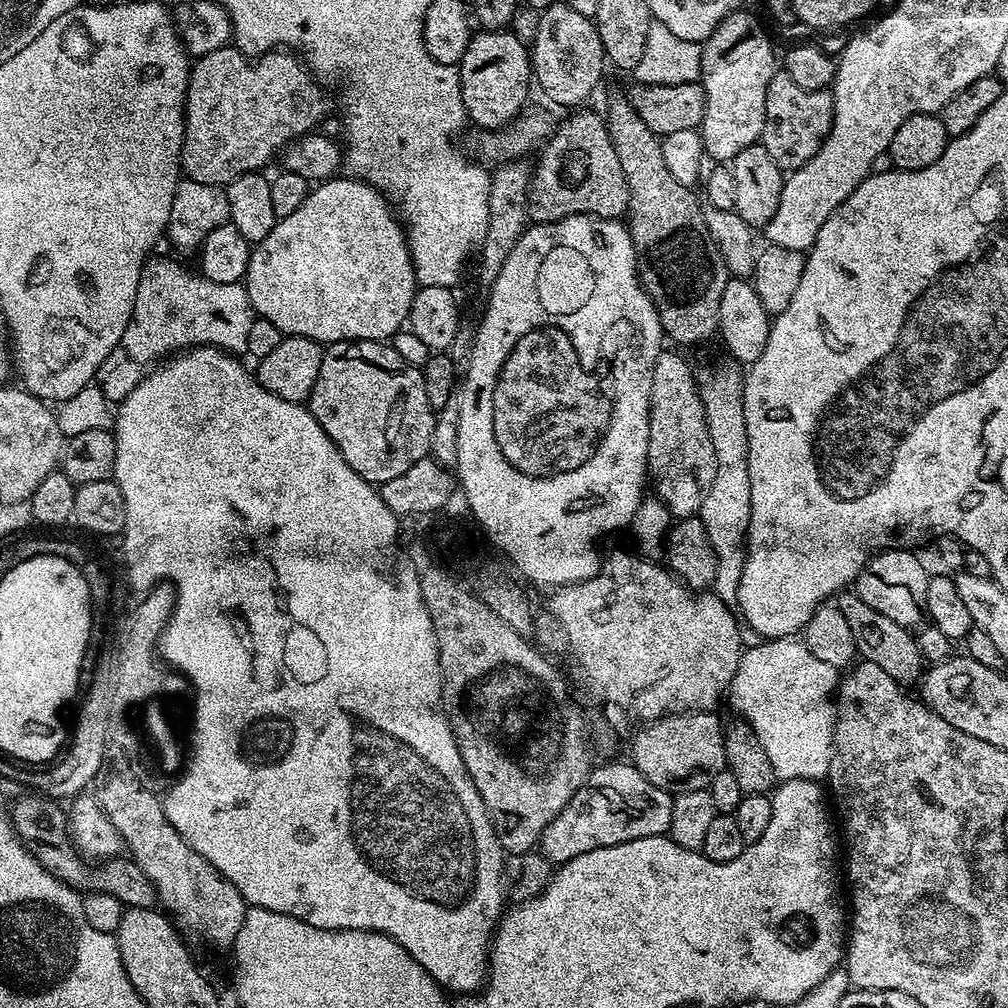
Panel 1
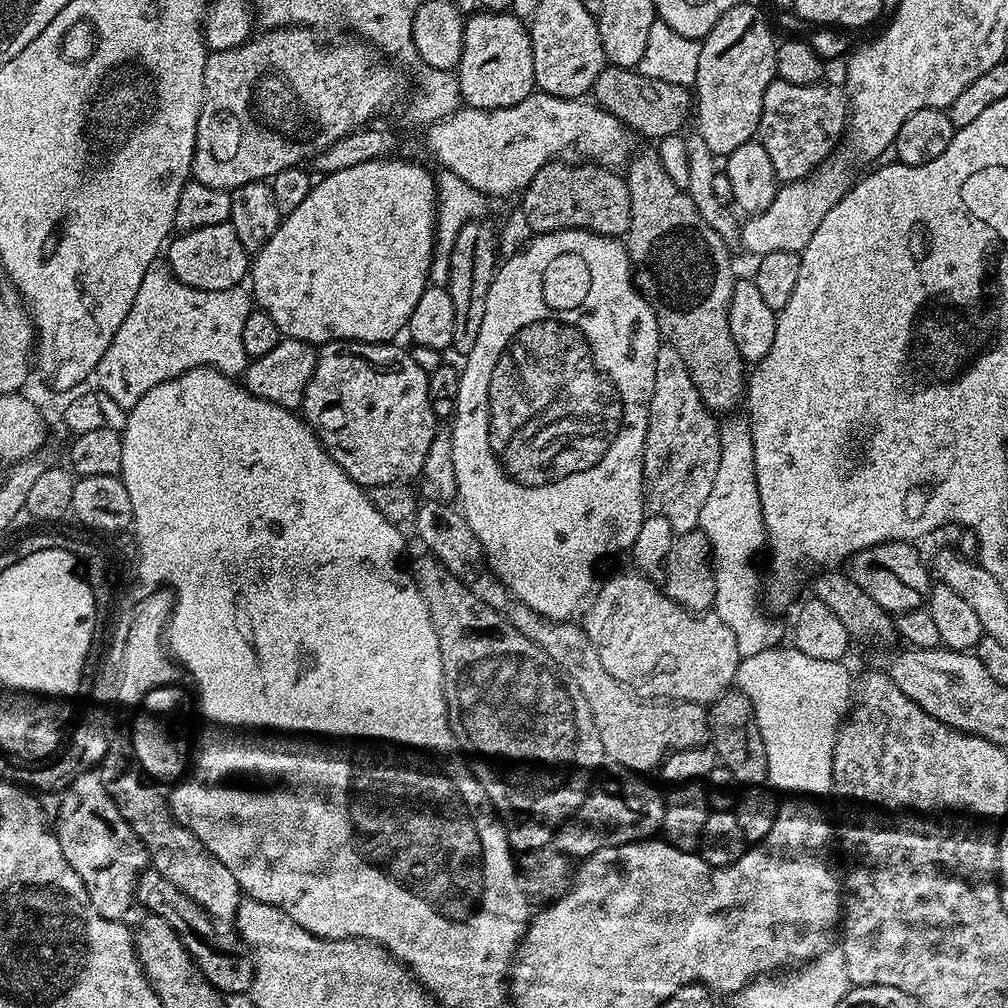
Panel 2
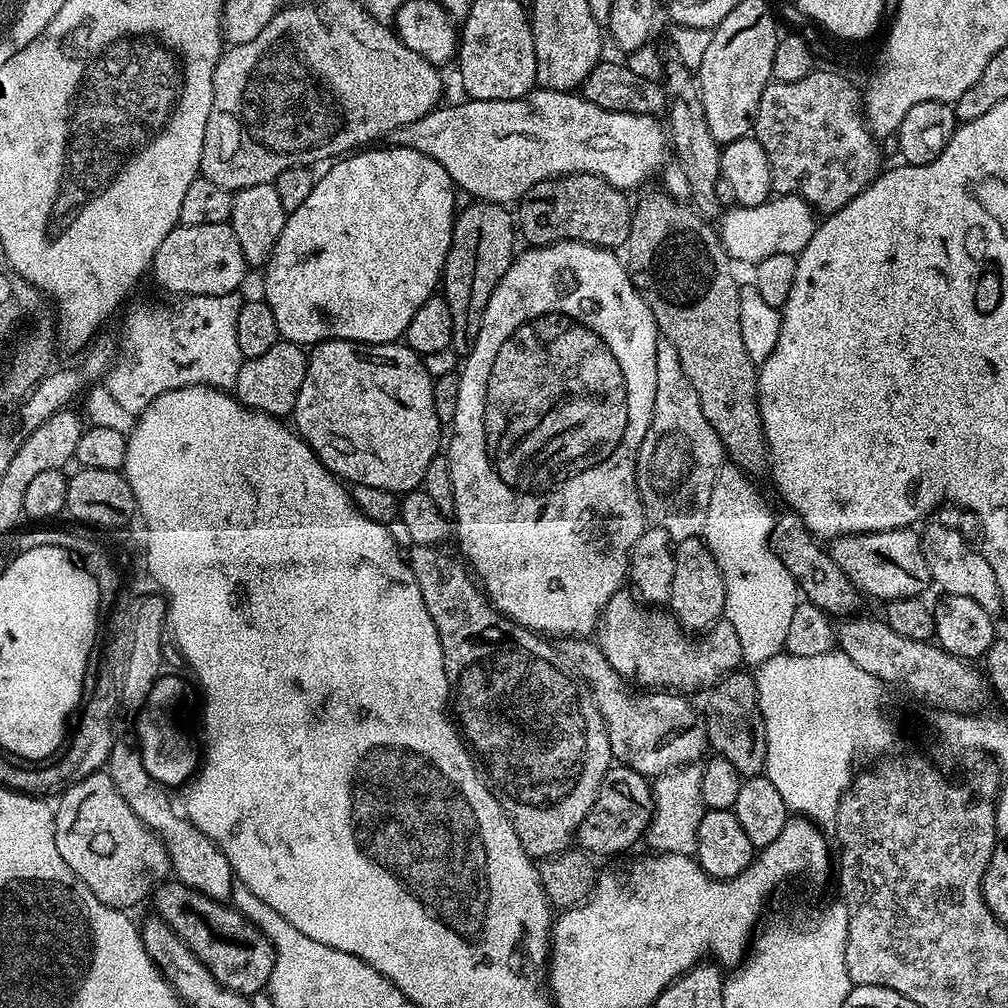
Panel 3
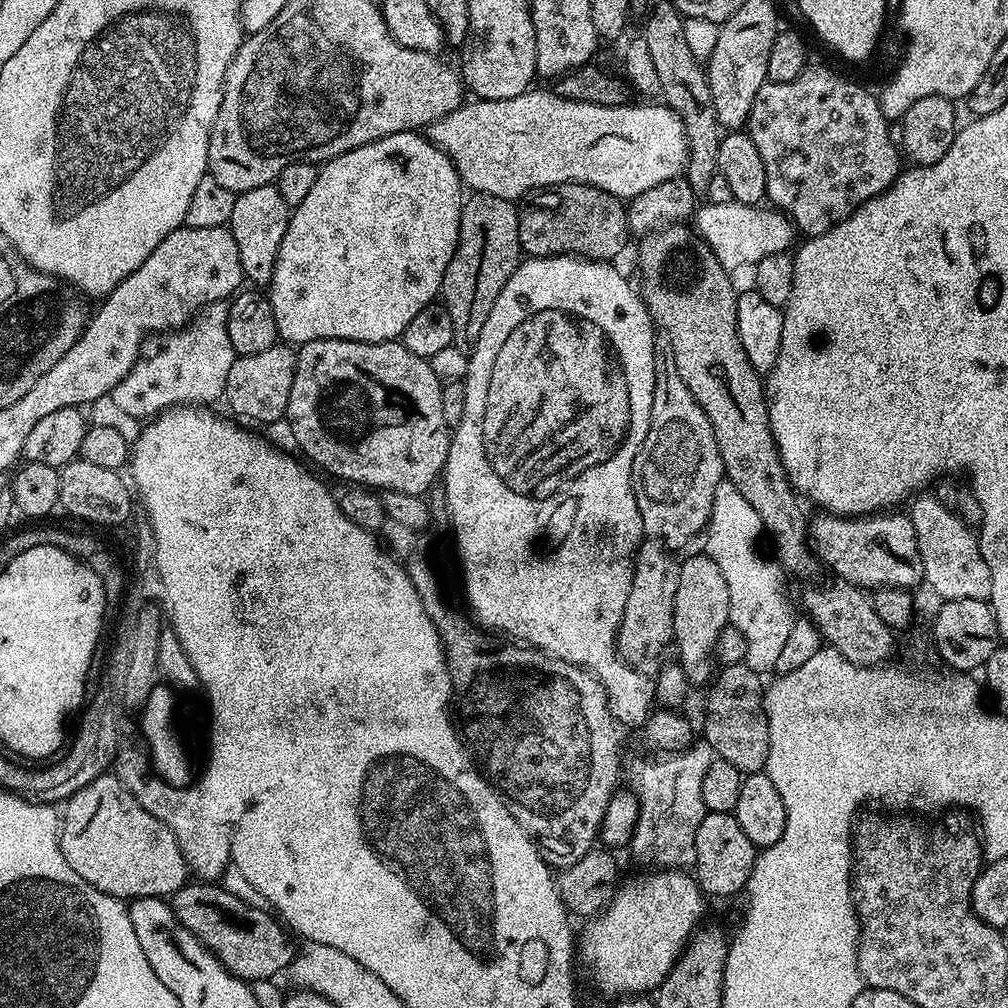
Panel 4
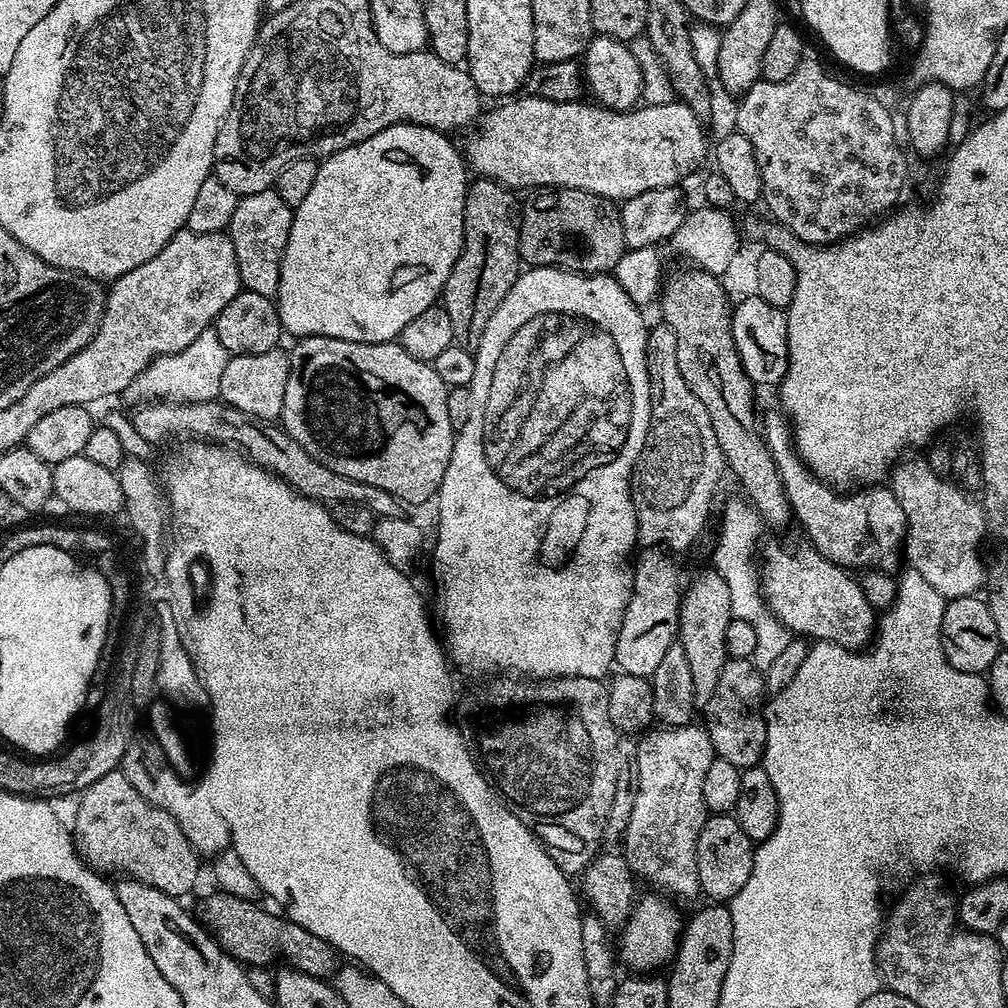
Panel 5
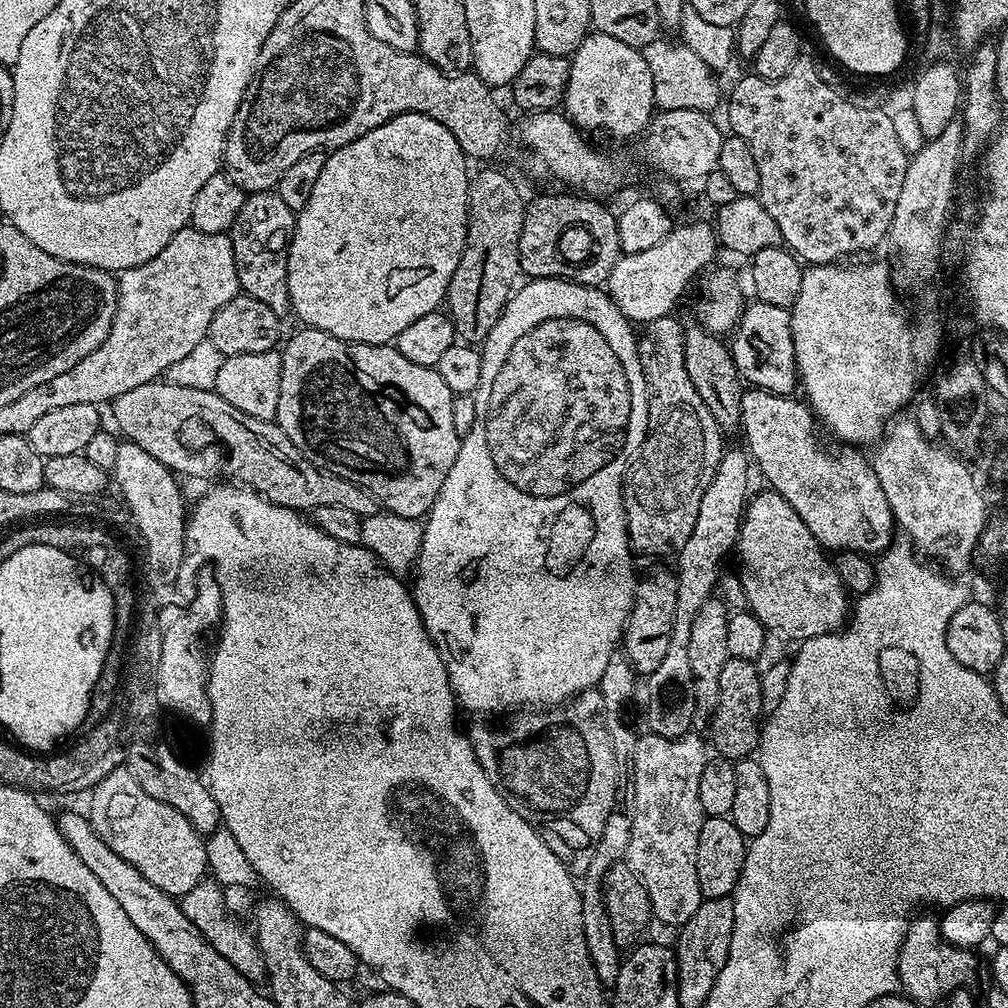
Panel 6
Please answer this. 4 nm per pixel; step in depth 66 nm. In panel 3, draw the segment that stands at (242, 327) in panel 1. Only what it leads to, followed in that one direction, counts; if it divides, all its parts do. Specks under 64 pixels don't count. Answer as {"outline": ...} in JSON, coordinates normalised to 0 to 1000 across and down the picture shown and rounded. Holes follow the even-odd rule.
{"outline":[[[237,291],[182,295],[163,306],[141,304],[129,311],[103,382],[122,406],[139,412],[145,403],[169,387],[188,382],[231,386],[242,354],[236,344],[236,310],[242,301]]]}

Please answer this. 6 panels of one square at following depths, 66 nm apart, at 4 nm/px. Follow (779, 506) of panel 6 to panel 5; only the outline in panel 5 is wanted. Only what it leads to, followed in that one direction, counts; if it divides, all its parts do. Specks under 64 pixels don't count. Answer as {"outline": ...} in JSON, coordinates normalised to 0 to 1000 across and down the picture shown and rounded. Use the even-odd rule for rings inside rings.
{"outline":[[[801,538],[790,540],[787,544],[782,540],[766,540],[759,548],[757,545],[756,552],[754,585],[758,588],[758,596],[766,610],[777,617],[783,627],[806,637],[830,639],[846,645],[860,644],[866,638],[871,626],[871,607],[859,595],[850,572],[843,569],[842,564],[823,558]]]}

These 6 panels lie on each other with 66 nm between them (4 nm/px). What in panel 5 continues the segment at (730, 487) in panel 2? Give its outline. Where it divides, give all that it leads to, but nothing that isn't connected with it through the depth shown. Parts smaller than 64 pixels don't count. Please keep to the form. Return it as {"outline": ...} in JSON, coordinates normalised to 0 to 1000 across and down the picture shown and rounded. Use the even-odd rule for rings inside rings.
{"outline":[[[733,495],[722,496],[718,500],[718,509],[714,512],[714,533],[711,534],[710,545],[706,548],[705,563],[712,569],[716,569],[720,581],[724,584],[724,605],[727,612],[748,621],[750,637],[744,654],[749,663],[759,665],[775,651],[775,646],[783,640],[788,631],[777,617],[766,610],[758,596],[758,588],[754,585],[756,567],[752,563],[752,544],[750,548],[756,517],[741,495]]]}

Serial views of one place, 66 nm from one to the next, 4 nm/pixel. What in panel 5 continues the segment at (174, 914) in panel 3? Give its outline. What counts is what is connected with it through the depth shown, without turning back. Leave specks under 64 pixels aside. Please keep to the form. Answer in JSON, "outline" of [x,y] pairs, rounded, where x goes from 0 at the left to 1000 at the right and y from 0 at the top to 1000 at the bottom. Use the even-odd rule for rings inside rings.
{"outline":[[[217,883],[202,893],[202,902],[196,905],[197,912],[203,921],[214,930],[219,940],[227,944],[233,952],[243,958],[263,957],[270,958],[273,952],[283,952],[283,957],[289,958],[293,963],[303,964],[313,968],[316,972],[325,972],[335,962],[335,945],[327,935],[315,931],[315,927],[308,927],[300,919],[283,911],[281,908],[273,909],[265,905],[252,893],[241,893]]]}

